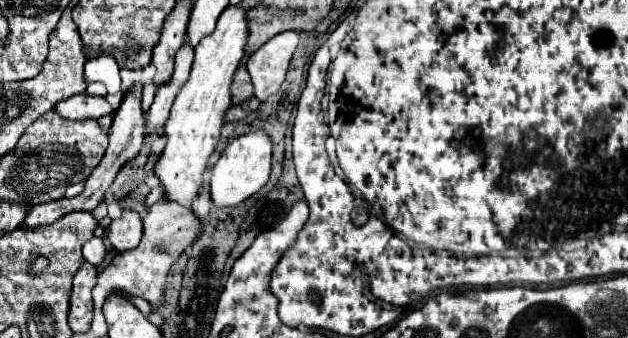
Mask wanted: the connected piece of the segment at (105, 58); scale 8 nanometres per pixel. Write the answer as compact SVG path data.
M110 53L90 57L86 61L84 75L86 75L86 83L102 81L110 95L120 93L120 67L118 67L116 59Z

